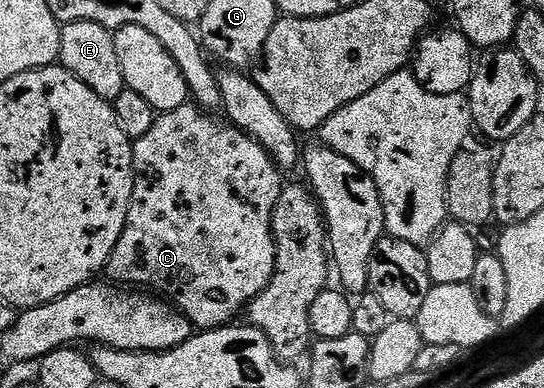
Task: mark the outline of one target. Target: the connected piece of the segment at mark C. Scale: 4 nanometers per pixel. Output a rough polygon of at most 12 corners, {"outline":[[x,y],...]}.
{"outline":[[194,103],[133,142],[109,280],[199,330],[264,291],[283,174]]}

